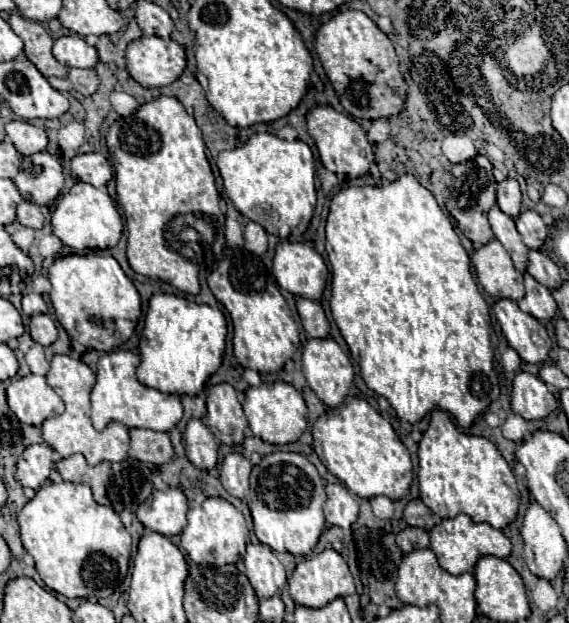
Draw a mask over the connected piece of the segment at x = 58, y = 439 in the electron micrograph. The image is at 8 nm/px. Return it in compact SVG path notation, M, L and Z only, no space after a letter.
M56 354L52 358L52 368L50 368L46 380L66 404L64 414L60 414L56 418L48 418L42 424L42 438L46 440L48 446L52 446L62 458L68 458L72 454L84 454L84 458L88 460L90 466L96 466L104 460L108 460L108 462L128 460L128 450L130 450L128 428L124 424L112 422L102 432L98 432L98 430L94 430L94 426L90 422L88 404L90 404L90 390L96 382L96 376L82 360L74 360L70 356Z

